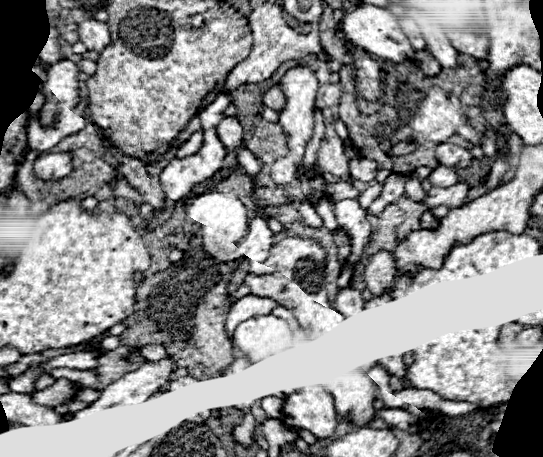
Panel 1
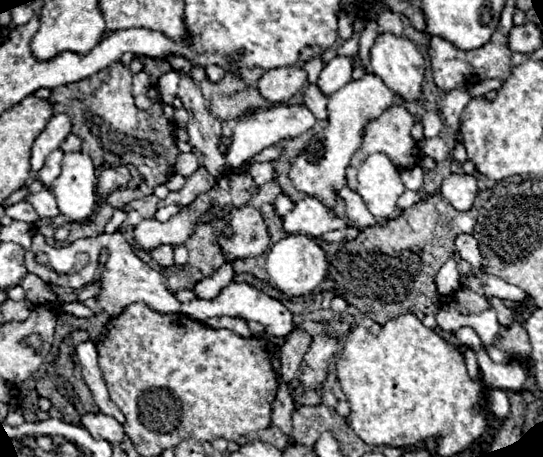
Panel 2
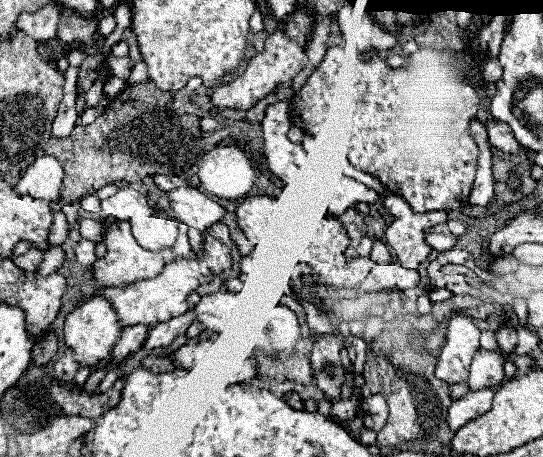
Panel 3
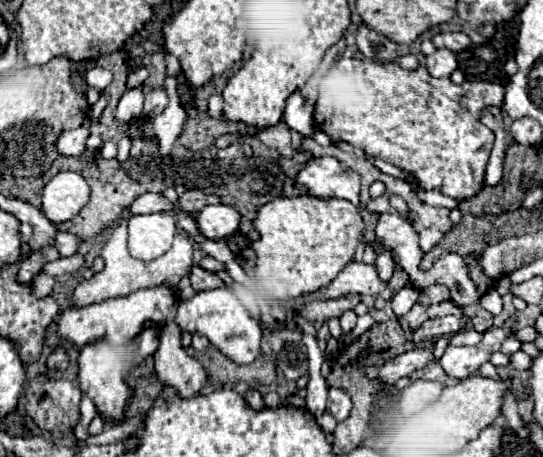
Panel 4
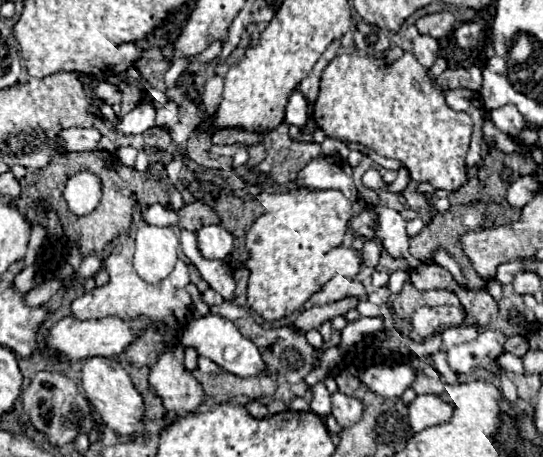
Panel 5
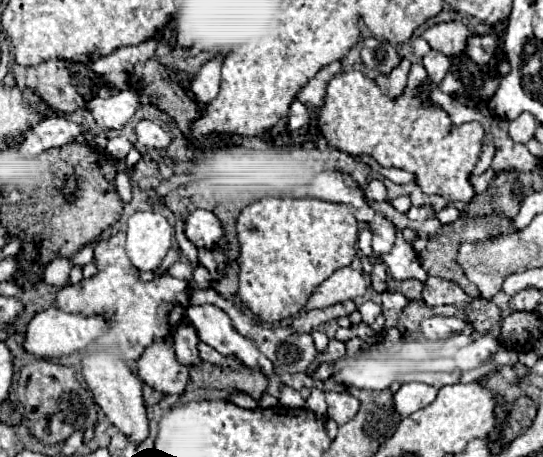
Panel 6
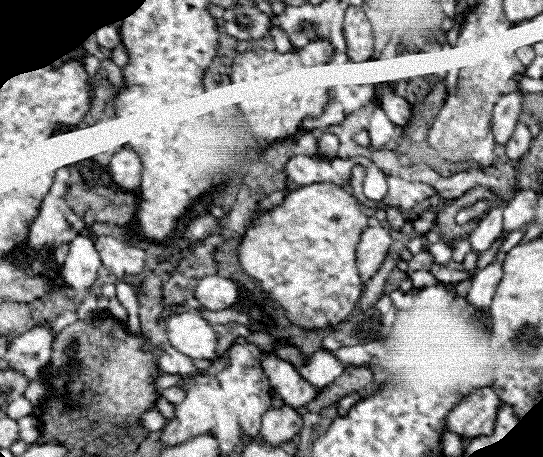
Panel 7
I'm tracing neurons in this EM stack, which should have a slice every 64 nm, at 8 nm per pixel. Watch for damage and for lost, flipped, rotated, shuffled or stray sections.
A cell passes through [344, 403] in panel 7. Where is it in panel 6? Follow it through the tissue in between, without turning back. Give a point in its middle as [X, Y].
[238, 399]

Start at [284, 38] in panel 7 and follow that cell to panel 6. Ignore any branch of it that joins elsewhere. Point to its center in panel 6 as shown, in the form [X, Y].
[397, 80]

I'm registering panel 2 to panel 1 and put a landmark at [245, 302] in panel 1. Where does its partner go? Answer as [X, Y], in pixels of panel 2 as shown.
[357, 221]

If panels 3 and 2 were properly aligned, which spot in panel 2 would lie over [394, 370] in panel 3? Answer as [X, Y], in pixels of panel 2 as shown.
[136, 141]

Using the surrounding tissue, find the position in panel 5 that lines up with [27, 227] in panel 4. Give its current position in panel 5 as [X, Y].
[45, 223]

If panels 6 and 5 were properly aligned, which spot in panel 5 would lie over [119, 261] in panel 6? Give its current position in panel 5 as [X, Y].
[128, 274]

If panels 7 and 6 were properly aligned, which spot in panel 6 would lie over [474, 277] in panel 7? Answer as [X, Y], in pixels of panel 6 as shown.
[405, 383]

